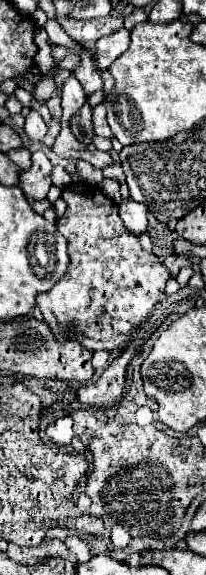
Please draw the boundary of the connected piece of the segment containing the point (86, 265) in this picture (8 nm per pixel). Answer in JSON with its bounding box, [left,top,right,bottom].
[36,182,170,352]

